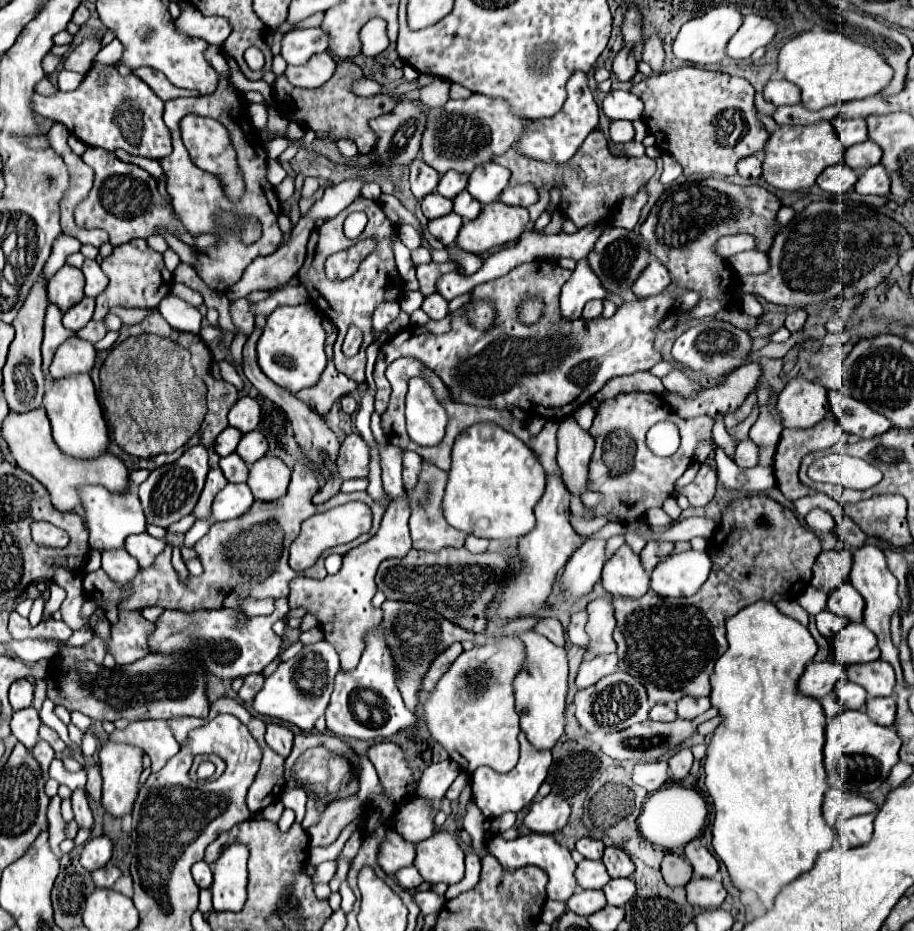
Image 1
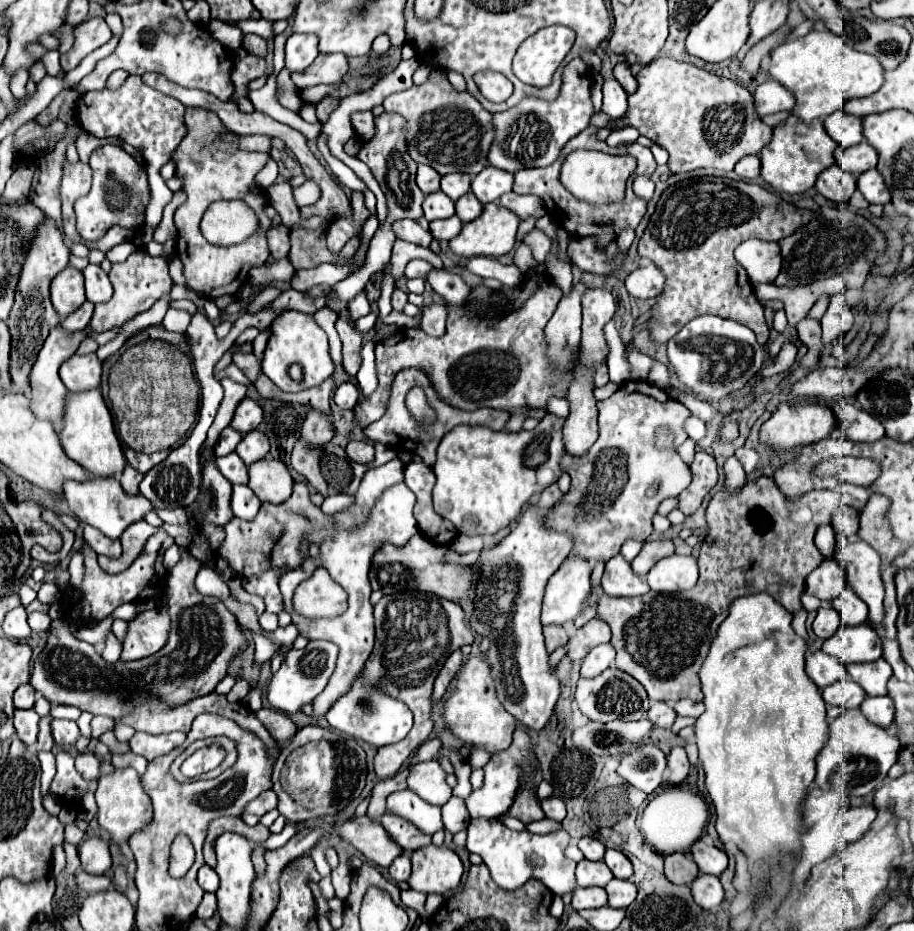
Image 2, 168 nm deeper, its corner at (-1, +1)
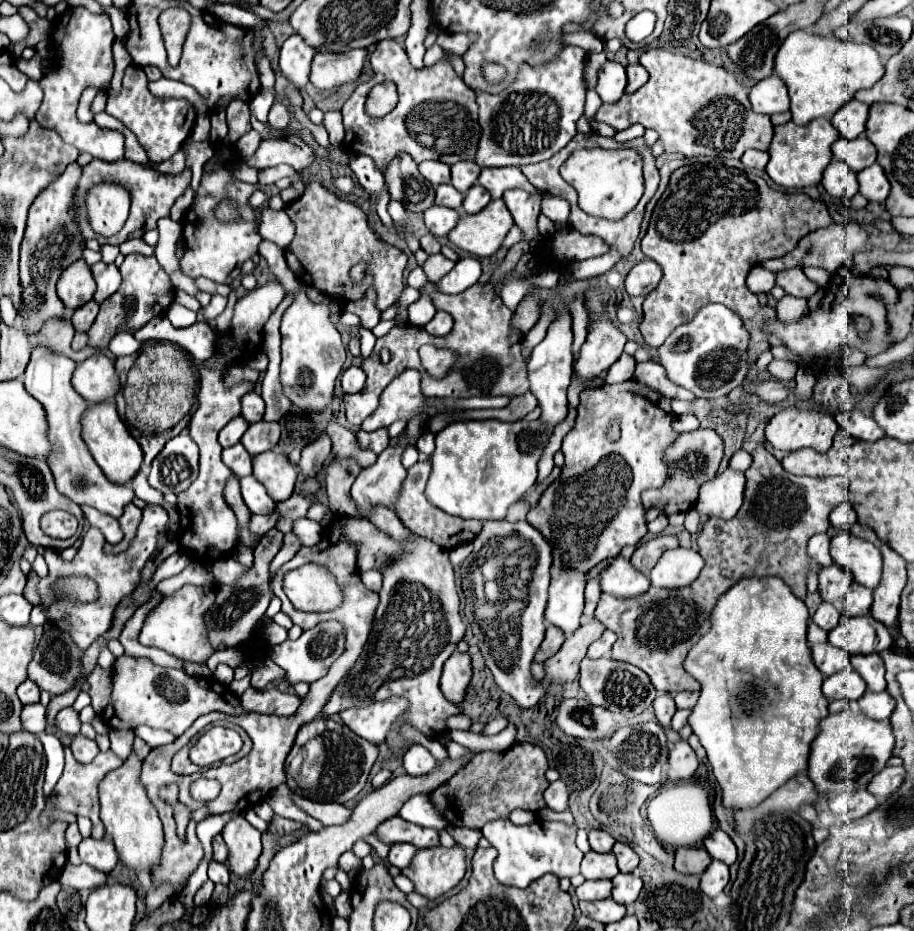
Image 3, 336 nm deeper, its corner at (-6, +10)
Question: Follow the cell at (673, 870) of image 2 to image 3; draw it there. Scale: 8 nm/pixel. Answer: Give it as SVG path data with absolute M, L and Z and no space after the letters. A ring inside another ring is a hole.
M678 848L674 868L682 874L702 874L712 862L704 848Z

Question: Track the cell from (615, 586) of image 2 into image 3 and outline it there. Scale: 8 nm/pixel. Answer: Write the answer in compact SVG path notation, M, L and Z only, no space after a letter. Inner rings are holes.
M618 556L608 568L600 574L600 588L604 594L614 598L636 598L650 588L646 574L638 572L628 560Z

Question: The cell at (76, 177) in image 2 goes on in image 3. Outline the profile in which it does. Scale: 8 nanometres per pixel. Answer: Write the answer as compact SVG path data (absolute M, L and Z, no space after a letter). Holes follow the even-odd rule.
M94 160L90 162L88 166L84 166L82 170L82 178L78 182L78 194L76 194L76 220L82 228L82 234L84 238L96 238L100 244L106 244L106 238L98 236L87 220L87 210L85 206L86 194L88 190L94 186L94 184L100 184L100 182L116 182L120 186L124 186L130 196L132 196L132 208L130 208L130 216L124 224L124 228L110 236L108 238L108 244L112 246L120 246L122 242L126 240L132 240L132 238L142 238L144 232L156 228L156 222L160 218L168 218L170 216L170 208L174 206L174 202L186 192L186 188L190 186L190 178L192 178L192 170L190 168L184 168L180 174L176 176L170 176L170 174L160 174L156 168L148 166L148 164L136 164L136 162L130 162L130 160L116 160L116 162L102 162L102 160Z

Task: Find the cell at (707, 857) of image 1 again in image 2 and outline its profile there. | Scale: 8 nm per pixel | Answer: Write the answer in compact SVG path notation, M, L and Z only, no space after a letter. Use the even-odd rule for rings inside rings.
M701 839L693 843L691 855L693 855L693 861L699 867L699 873L720 876L725 871L725 867L727 867L725 851L717 849L713 845L705 845Z

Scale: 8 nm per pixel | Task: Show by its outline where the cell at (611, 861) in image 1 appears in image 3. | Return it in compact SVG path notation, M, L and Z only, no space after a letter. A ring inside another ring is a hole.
M616 842L616 844L614 844L614 854L616 854L616 858L618 858L618 868L620 868L620 872L632 872L632 870L638 866L638 854L636 854L628 844Z

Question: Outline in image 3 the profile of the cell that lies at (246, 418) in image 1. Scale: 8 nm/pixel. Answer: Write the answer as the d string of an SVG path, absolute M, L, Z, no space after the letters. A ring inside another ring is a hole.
M256 392L242 396L242 418L246 418L250 424L262 420L264 416L264 400Z

